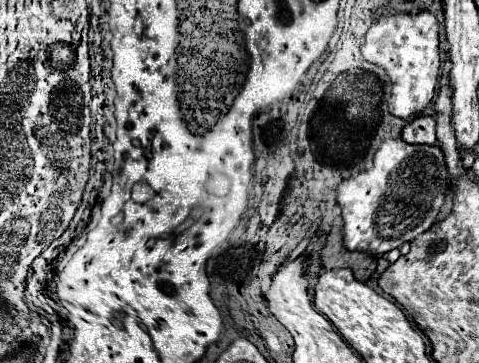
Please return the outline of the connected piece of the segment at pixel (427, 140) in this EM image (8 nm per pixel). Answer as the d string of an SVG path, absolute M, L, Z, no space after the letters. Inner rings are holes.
M418 116L402 132L402 140L410 144L436 144L436 118Z

